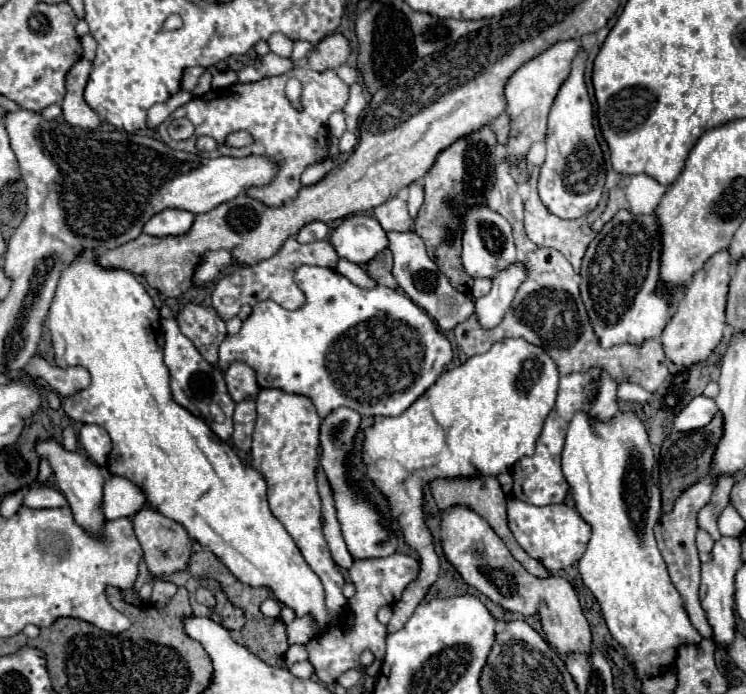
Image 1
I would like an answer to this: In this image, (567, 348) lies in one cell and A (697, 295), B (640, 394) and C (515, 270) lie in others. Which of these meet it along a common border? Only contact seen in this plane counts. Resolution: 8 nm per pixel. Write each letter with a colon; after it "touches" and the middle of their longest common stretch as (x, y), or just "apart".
A: touches (666, 355)
B: touches (637, 383)
C: touches (504, 314)

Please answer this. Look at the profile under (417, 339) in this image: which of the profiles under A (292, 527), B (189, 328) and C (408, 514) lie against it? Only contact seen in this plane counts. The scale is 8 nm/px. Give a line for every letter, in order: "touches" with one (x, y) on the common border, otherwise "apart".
A: touches (297, 394)
B: touches (218, 349)
C: touches (413, 401)

